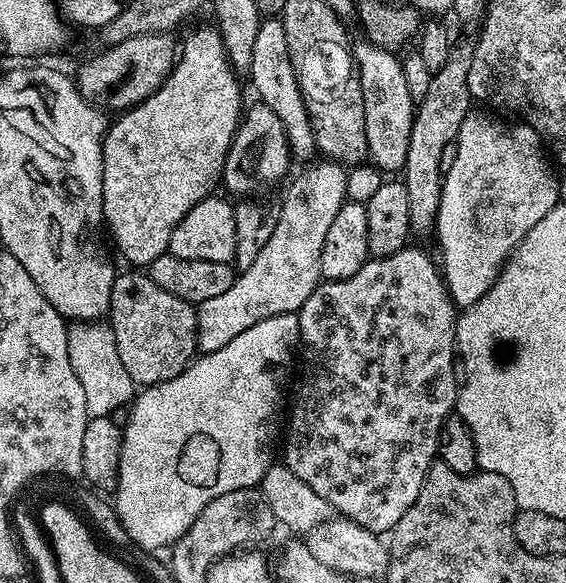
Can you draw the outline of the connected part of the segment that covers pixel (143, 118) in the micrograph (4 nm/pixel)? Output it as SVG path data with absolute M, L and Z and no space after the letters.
M213 25L198 26L183 42L180 42L180 57L174 63L174 69L170 75L162 81L162 87L152 96L148 96L143 102L130 107L129 110L121 111L118 118L109 123L106 127L106 139L102 141L102 216L105 229L114 237L114 242L118 245L118 250L127 258L129 265L134 268L146 268L156 256L167 253L170 249L172 232L180 220L200 200L211 197L214 190L222 182L222 171L226 169L226 154L230 151L230 145L234 139L234 133L238 131L238 123L241 122L244 113L244 101L242 102L242 86L238 83L239 75L230 66L229 58L226 55L226 48L222 43L222 37Z

